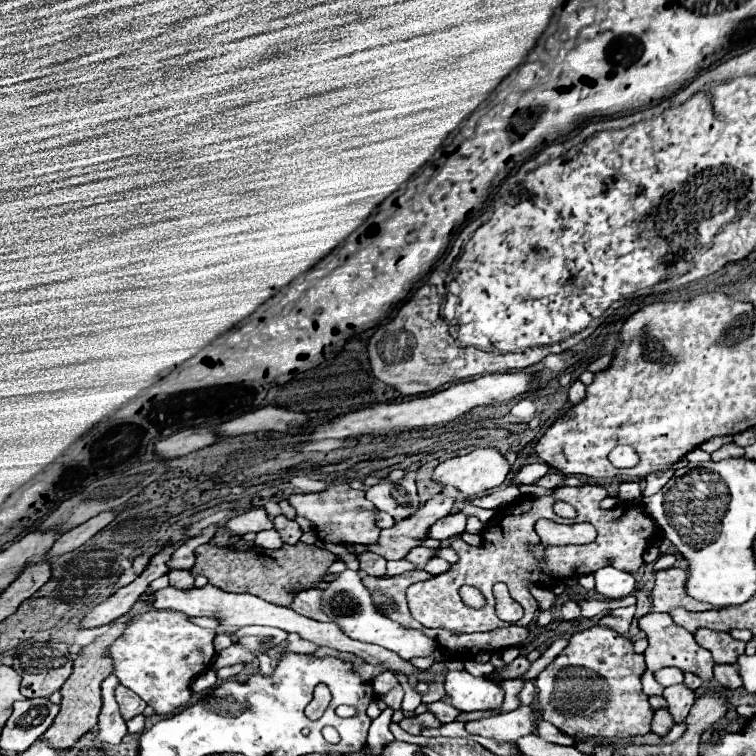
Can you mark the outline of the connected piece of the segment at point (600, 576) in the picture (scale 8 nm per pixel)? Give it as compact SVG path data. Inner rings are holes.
M602 568L594 574L596 578L596 592L602 594L604 598L624 598L634 592L636 588L636 578L630 572L614 570L614 568Z

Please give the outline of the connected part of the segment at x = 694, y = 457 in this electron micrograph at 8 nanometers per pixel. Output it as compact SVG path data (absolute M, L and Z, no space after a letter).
M699 447L692 450L686 455L686 459L692 463L694 467L702 466L703 463L711 460L711 455L702 451Z

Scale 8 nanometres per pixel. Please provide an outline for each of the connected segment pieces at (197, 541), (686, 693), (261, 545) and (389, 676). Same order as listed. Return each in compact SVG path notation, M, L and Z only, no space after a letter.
M203 535L193 536L183 542L181 546L176 548L176 552L172 554L172 558L166 562L168 572L172 570L192 570L194 566L194 552L197 547L204 544L206 540Z
M676 684L670 686L662 692L662 696L668 702L668 710L672 714L672 722L674 724L682 724L694 704L694 692L690 692L684 684Z
M274 528L259 532L255 537L255 544L260 550L264 550L264 548L276 550L282 546L280 534Z
M390 670L380 674L372 682L372 687L379 695L384 695L397 686L399 686L399 681L396 674Z

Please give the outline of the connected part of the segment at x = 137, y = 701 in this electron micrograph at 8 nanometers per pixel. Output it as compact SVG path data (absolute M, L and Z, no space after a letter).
M116 686L114 698L118 702L118 708L120 708L120 714L124 720L130 720L130 718L142 714L146 708L146 704L140 696L136 696L134 692L130 692L128 688L122 688L122 686Z

